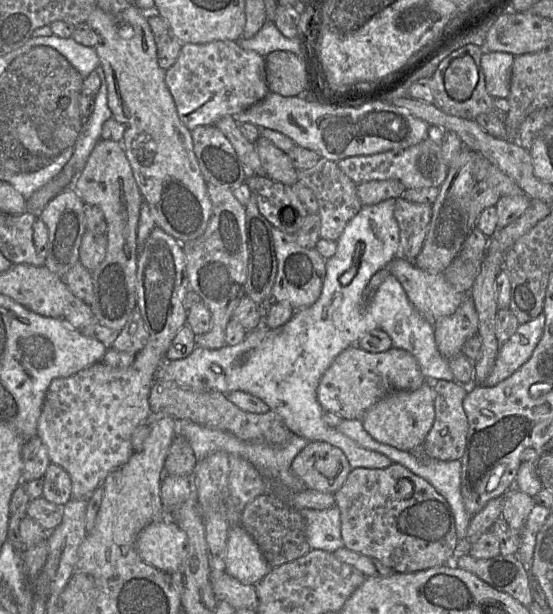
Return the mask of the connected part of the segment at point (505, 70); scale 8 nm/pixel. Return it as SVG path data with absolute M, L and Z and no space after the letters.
M485 52L481 68L485 76L486 90L493 98L507 98L515 56L505 52Z

